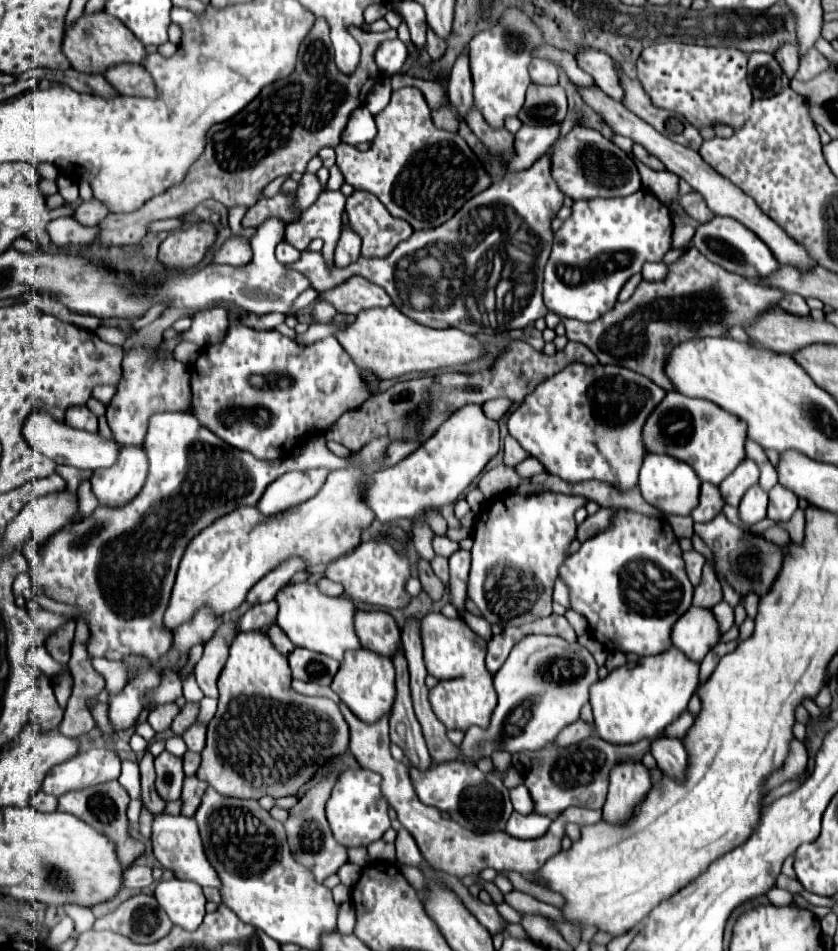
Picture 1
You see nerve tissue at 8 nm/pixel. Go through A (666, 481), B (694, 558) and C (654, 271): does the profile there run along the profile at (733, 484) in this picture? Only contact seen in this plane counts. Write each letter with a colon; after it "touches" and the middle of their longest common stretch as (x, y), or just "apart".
A: apart
B: apart
C: apart

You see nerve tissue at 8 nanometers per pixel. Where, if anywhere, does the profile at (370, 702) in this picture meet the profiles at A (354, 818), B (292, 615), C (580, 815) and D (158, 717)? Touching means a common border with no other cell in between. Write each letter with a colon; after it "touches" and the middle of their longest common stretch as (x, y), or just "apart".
A: apart
B: touches (347, 652)
C: touches (358, 717)
D: apart

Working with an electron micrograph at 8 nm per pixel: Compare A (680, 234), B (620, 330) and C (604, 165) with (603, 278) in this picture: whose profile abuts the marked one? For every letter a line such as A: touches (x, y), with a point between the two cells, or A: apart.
A: touches (672, 237)
B: touches (591, 321)
C: touches (609, 197)

